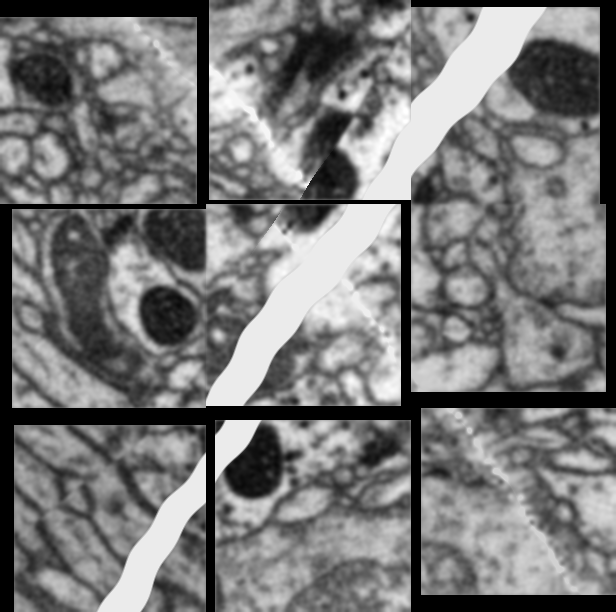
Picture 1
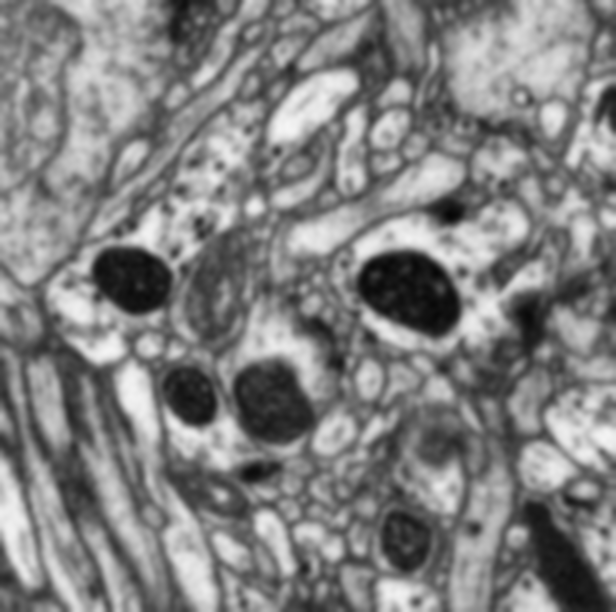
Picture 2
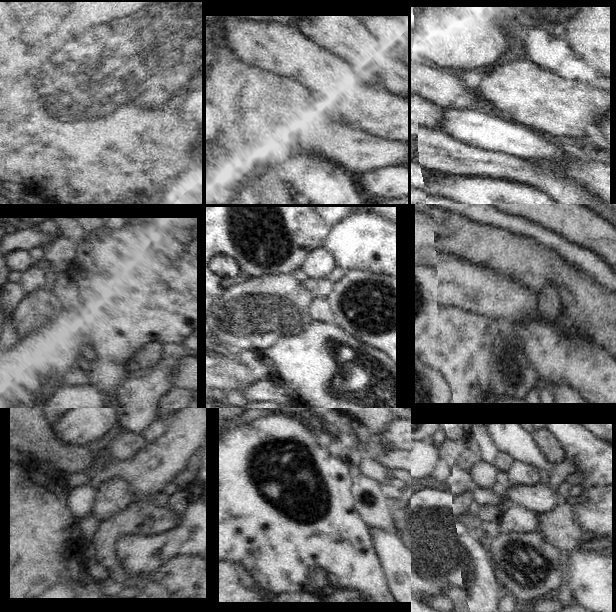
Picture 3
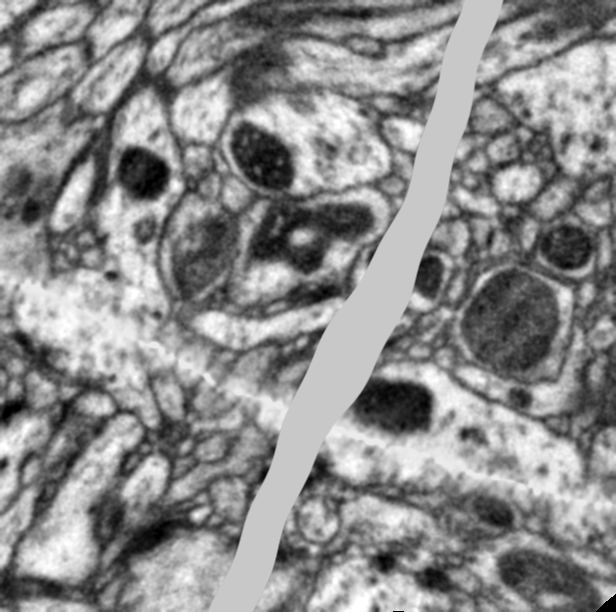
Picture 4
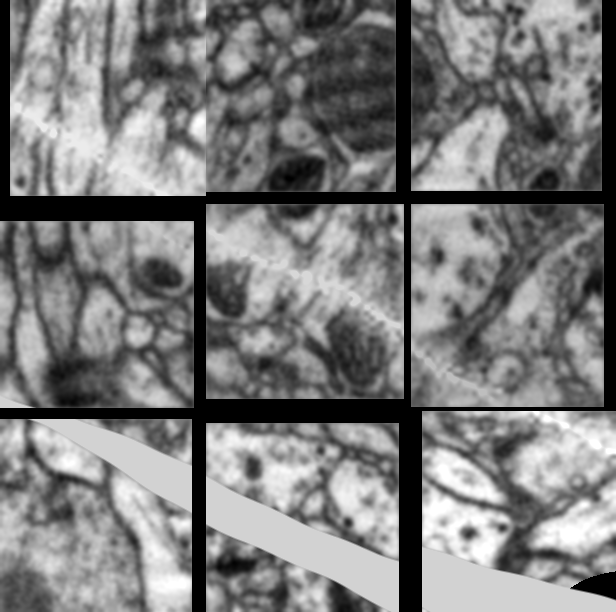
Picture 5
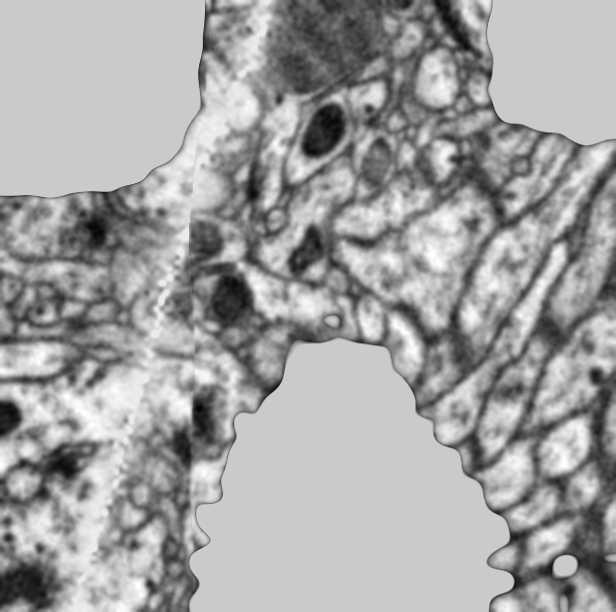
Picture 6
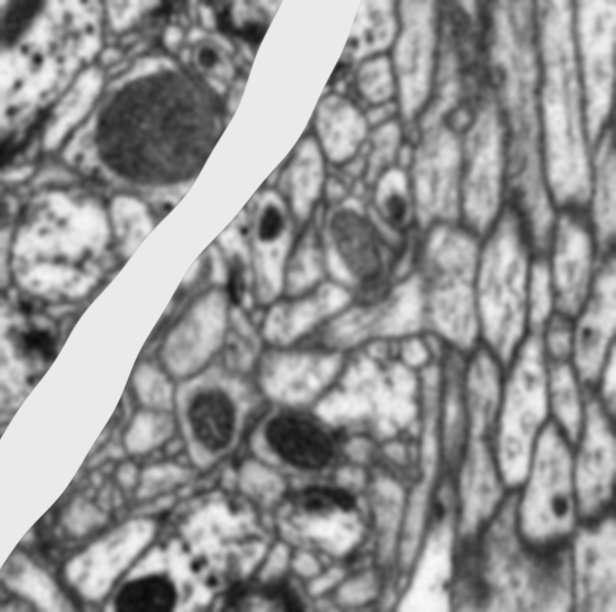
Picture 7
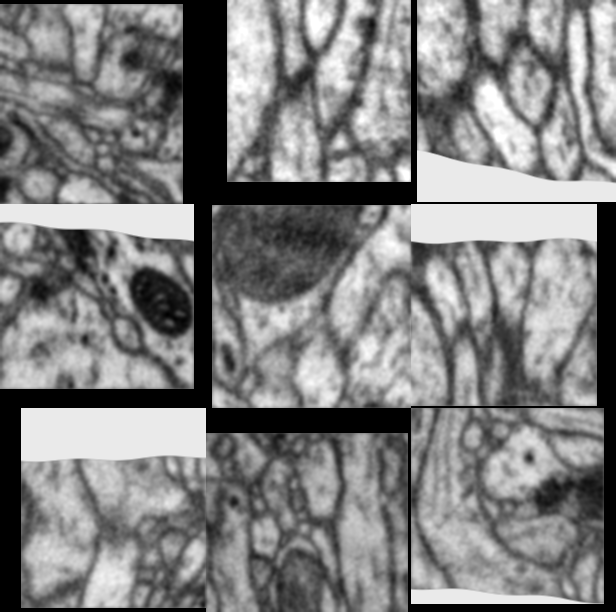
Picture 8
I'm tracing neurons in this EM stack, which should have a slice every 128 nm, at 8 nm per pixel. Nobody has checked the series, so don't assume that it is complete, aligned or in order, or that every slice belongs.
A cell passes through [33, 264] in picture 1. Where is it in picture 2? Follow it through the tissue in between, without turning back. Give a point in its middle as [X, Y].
[230, 550]

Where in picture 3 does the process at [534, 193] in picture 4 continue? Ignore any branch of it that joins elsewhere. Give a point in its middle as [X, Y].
[542, 498]

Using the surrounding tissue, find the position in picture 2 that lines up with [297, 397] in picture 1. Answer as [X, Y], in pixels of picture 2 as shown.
[205, 233]

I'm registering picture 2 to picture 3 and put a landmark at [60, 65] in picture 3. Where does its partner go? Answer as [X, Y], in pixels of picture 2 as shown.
[5, 28]

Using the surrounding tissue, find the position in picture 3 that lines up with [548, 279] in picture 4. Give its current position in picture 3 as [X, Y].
[485, 574]

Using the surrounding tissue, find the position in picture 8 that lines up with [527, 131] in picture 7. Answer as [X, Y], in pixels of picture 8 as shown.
[385, 3]

